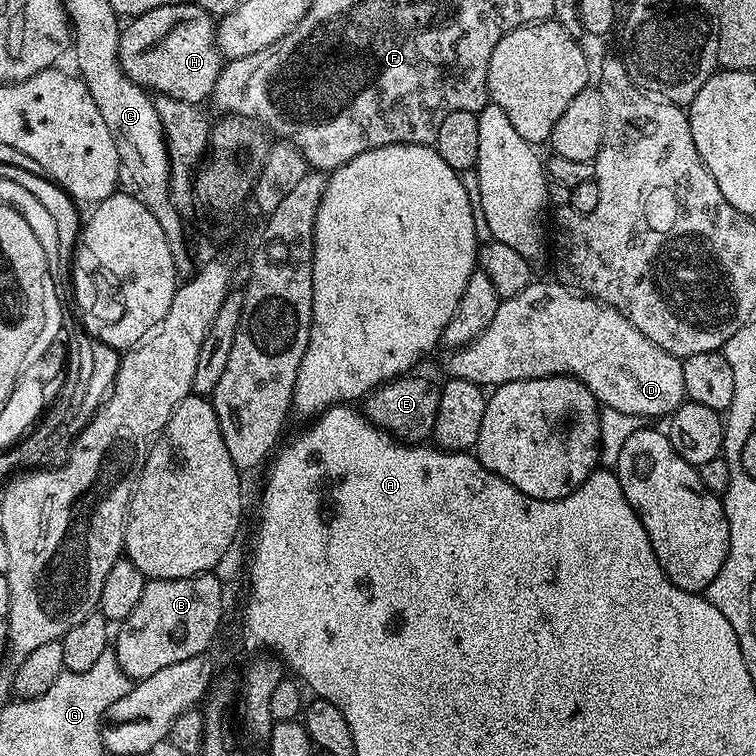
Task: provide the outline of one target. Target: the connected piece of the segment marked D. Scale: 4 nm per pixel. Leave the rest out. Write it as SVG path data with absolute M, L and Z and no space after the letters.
M533 282L526 286L526 290L522 290L522 294L511 298L501 299L498 306L498 314L494 314L494 318L490 322L490 326L486 326L486 330L482 330L482 334L478 334L476 340L472 340L463 348L455 349L451 353L452 356L448 360L448 376L465 380L466 382L474 382L481 386L499 386L509 384L515 380L537 380L543 376L575 376L577 380L581 380L586 387L594 394L594 398L600 401L603 407L613 407L614 410L620 410L623 414L636 415L641 418L648 416L664 416L676 411L681 404L685 403L684 383L682 382L682 363L679 359L675 360L673 353L669 349L658 346L654 342L650 342L650 338L646 338L646 334L642 334L630 323L622 313L614 310L609 304L603 304L600 300L593 300L590 296L585 296L579 291L573 290L571 287L565 286L559 282L551 282L552 284L539 284Z

